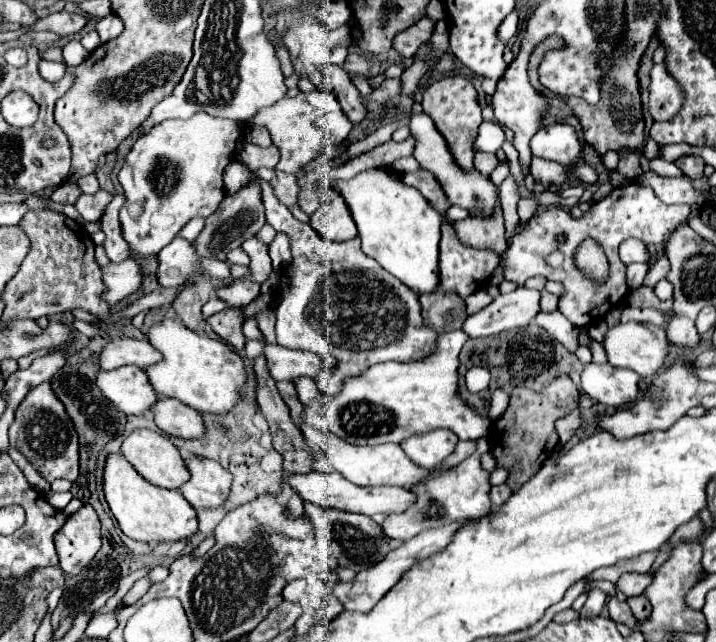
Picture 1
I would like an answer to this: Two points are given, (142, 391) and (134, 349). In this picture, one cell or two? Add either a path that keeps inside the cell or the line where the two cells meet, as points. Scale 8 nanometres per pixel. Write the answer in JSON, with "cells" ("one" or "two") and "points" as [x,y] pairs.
{"cells":"two","points":[[101,371],[115,370],[121,368],[122,366],[129,365],[145,369]]}

